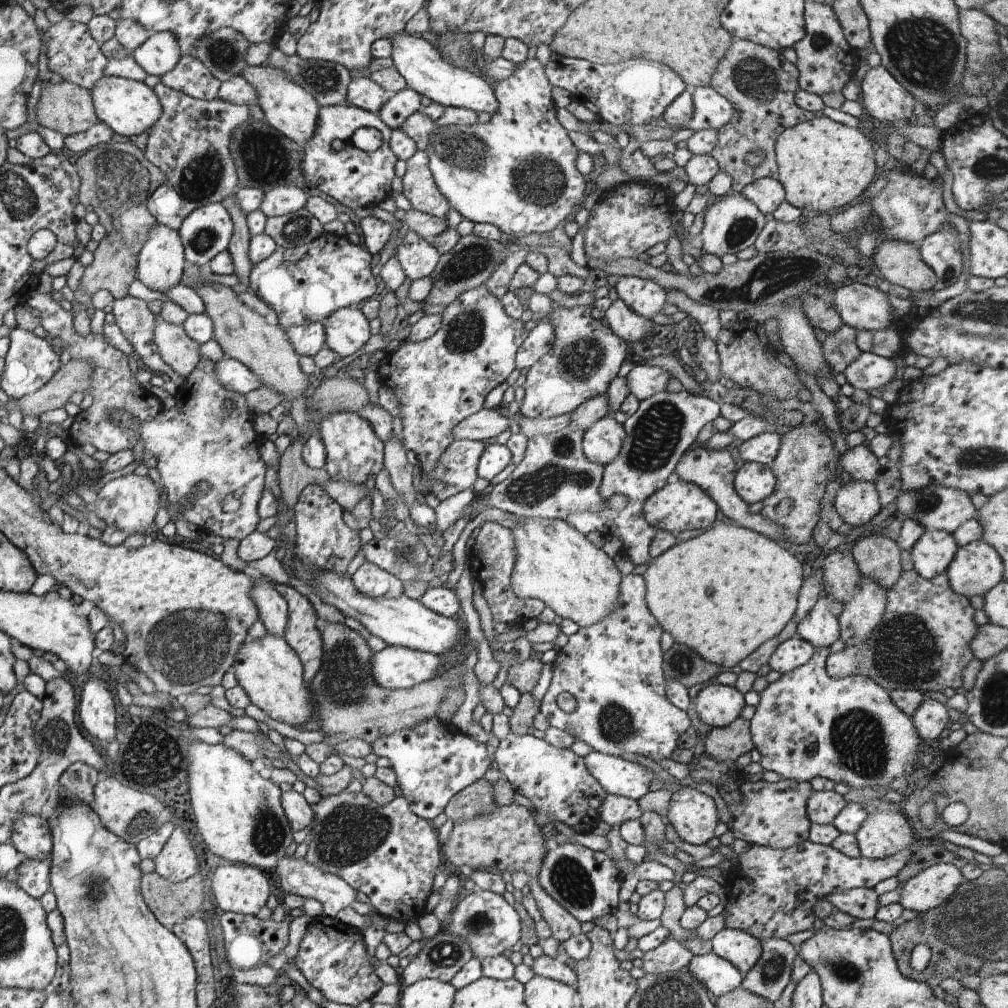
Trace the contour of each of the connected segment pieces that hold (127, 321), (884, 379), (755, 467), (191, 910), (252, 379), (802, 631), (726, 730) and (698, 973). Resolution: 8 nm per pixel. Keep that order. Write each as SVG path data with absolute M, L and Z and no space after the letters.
M131 295L121 299L115 298L113 302L112 313L115 323L130 341L136 354L148 368L166 373L180 388L187 376L180 376L162 360L154 340L157 315L148 309L148 303Z
M872 352L862 353L843 370L843 374L854 388L870 391L883 386L889 387L896 374L894 359Z
M744 462L733 482L737 495L748 505L763 501L775 491L777 478L771 467L757 462Z
M155 870L143 873L142 895L150 909L155 913L168 930L187 918L202 912L204 880L200 874L195 874L186 881L170 882L162 878Z
M225 356L217 363L218 380L228 391L247 395L250 391L255 391L263 386L263 382L251 370L236 359Z
M823 593L812 610L797 624L797 636L816 647L830 647L841 638L839 615L834 614L834 597Z
M741 716L728 726L714 727L706 738L704 753L718 762L736 761L755 748L750 728L751 720Z
M714 951L693 955L687 967L691 975L696 977L710 994L717 997L736 990L745 977L741 970Z

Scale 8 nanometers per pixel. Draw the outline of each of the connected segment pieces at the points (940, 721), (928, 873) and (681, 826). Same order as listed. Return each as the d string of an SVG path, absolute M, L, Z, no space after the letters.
M925 697L912 717L918 734L925 741L936 740L951 722L946 705Z
M938 863L900 885L899 903L904 909L925 913L946 902L962 882L964 876L953 863Z
M685 787L672 793L666 821L683 841L705 845L714 837L714 828L720 820L712 797Z

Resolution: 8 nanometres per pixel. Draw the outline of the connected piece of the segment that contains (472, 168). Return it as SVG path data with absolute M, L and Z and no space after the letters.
M538 59L526 60L517 66L510 78L494 85L499 107L489 122L448 126L434 124L425 148L430 159L429 167L440 192L464 218L474 223L490 223L501 232L521 237L532 232L548 232L563 220L572 219L582 207L591 182L576 168L579 150L568 137L568 131L556 119L552 87Z

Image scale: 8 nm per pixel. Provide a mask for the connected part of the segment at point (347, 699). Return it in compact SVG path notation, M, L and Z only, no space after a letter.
M321 623L319 626L323 637L323 664L310 685L316 693L317 714L322 722L319 730L328 734L324 742L334 746L355 738L371 744L395 730L437 718L438 707L446 694L445 679L450 674L436 676L409 689L385 689L374 680L371 666L374 654L368 648L367 640L345 624Z

